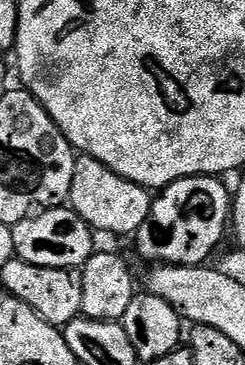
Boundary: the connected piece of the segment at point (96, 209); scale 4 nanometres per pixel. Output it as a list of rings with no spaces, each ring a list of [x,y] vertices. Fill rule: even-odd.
[[[80,154],[74,164],[74,180],[70,184],[68,202],[70,208],[93,231],[104,234],[128,234],[134,236],[142,224],[146,224],[146,216],[150,216],[153,191],[142,184],[134,184],[134,180],[126,180],[126,176],[118,176],[106,164],[94,160],[88,154]]]

